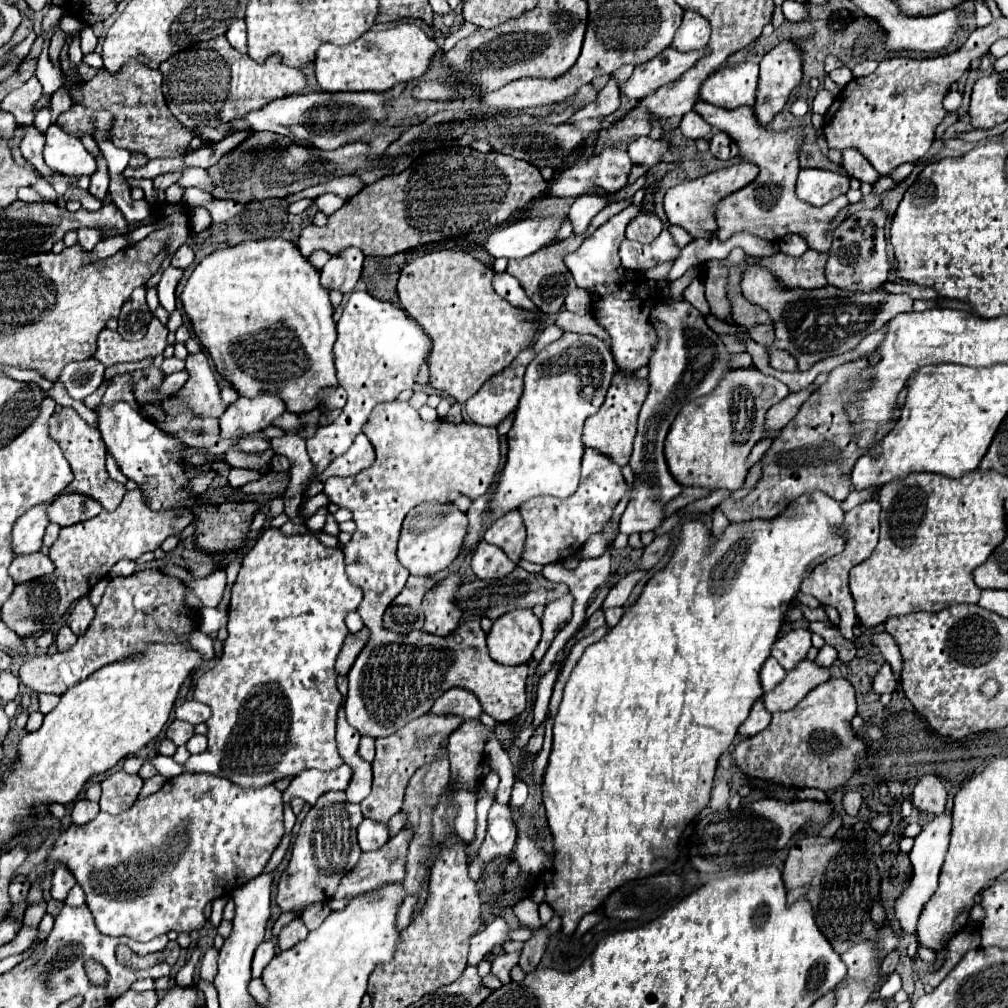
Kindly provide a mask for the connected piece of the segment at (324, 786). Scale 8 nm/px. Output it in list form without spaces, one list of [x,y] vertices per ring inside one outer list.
[[[342,764],[342,768],[336,768],[334,772],[318,772],[318,770],[306,770],[302,774],[298,774],[290,786],[282,792],[282,802],[284,802],[284,826],[286,826],[286,832],[291,832],[293,829],[296,817],[292,806],[290,806],[290,800],[292,798],[302,798],[306,804],[314,806],[316,800],[330,792],[330,790],[344,790],[346,784],[350,780],[350,768],[346,768]]]

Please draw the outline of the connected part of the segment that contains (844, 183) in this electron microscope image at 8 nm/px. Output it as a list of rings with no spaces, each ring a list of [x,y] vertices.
[[[806,168],[800,170],[796,194],[800,200],[812,204],[812,206],[824,206],[832,198],[848,192],[848,178],[838,172],[830,170],[818,170],[818,168]]]

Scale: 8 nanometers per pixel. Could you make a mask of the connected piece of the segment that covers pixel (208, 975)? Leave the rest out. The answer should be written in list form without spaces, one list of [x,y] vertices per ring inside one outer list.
[[[210,948],[206,954],[204,954],[204,958],[200,960],[200,978],[204,980],[204,982],[212,982],[214,980],[214,976],[216,976],[216,960],[218,960],[218,952],[214,950],[214,948]]]

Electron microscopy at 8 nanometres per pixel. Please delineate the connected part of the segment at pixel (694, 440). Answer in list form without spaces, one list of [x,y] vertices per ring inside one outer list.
[[[756,368],[728,372],[714,392],[692,400],[682,408],[670,426],[664,442],[664,456],[670,474],[680,486],[698,486],[708,490],[742,488],[748,466],[746,458],[766,428],[766,412],[790,394],[788,386]]]

